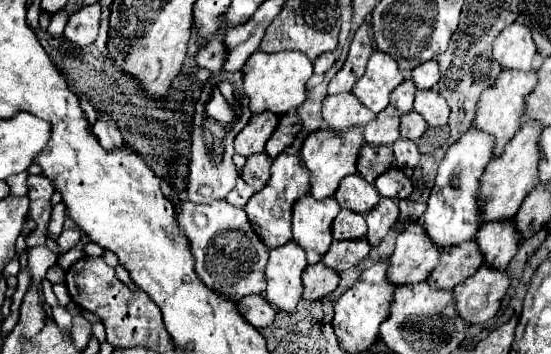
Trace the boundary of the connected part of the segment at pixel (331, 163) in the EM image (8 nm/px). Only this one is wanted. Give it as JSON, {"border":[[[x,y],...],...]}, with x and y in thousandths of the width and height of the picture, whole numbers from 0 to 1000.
{"border":[[[641,362],[641,373],[623,373],[619,384],[604,384],[597,367],[575,367],[564,373],[546,418],[546,452],[554,475],[564,486],[564,537],[561,548],[572,565],[586,565],[593,554],[604,554],[615,531],[615,514],[633,497],[648,492],[648,429],[659,407],[659,362]]]}

